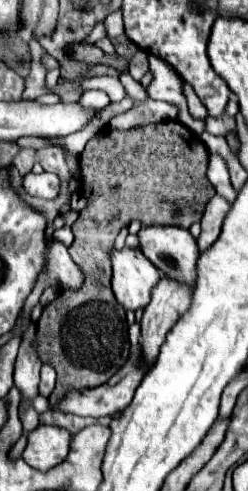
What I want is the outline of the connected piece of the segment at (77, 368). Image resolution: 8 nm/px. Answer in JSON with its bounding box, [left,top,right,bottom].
[34,121,216,409]

